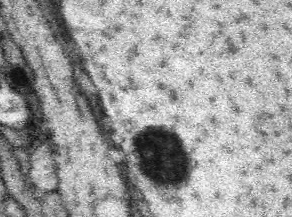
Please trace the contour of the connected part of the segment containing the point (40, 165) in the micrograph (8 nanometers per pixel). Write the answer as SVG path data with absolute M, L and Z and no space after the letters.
M42 142L36 149L31 151L30 167L26 179L37 193L56 192L58 177L53 149Z

